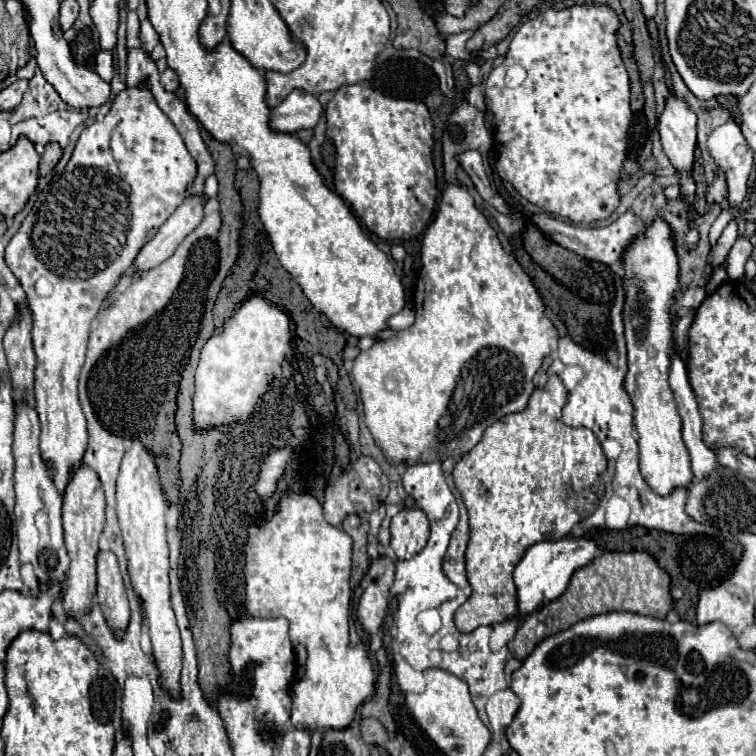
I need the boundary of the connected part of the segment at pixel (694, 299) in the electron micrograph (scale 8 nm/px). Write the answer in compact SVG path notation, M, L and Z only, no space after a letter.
M696 288L696 290L684 290L682 296L674 302L672 312L676 312L680 306L684 308L698 308L704 300L704 288Z

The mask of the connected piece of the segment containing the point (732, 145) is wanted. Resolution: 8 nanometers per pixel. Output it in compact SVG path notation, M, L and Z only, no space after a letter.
M732 120L726 122L724 126L716 128L716 130L710 134L710 138L708 138L708 150L710 150L712 158L716 160L716 164L718 164L720 168L724 168L726 178L728 178L728 208L724 208L724 210L720 212L720 216L716 218L716 222L714 222L712 228L710 228L710 246L716 246L722 230L724 230L726 224L732 220L734 206L740 206L740 202L746 198L748 176L750 176L750 172L752 172L752 168L754 168L754 152L750 150L750 146L748 146L748 142L744 140L740 128L738 128L736 122L732 122Z

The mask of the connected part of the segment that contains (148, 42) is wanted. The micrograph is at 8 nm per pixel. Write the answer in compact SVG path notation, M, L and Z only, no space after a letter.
M144 20L142 24L140 24L140 36L142 36L142 42L144 42L144 50L150 54L152 52L152 48L160 42L158 40L158 34L156 34L156 30L152 28L152 24L148 22L148 20Z

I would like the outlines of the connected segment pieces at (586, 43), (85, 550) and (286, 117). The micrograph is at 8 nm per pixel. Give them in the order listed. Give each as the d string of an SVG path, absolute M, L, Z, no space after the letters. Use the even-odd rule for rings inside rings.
M596 4L596 6L572 6L566 10L546 10L540 12L534 20L524 22L518 32L514 34L508 54L504 58L504 62L492 70L492 74L488 76L486 82L486 108L494 114L494 144L498 150L498 158L496 158L496 172L502 180L510 182L514 186L514 190L526 198L528 202L532 202L534 206L542 208L548 214L554 216L562 216L568 218L576 224L586 222L600 222L610 218L610 214L618 208L620 204L620 192L618 192L618 182L622 180L622 162L626 160L626 148L628 148L628 126L630 126L630 118L632 118L632 110L630 110L630 84L628 84L628 72L622 64L620 58L620 50L616 44L616 30L618 30L618 18L616 12L604 4ZM514 64L520 64L522 68L526 68L526 80L518 86L518 88L508 88L504 84L504 76L506 70Z
M84 462L76 466L70 474L68 486L62 494L62 516L64 516L64 542L70 556L70 570L66 576L66 596L62 608L68 614L86 612L90 608L92 594L96 592L96 554L98 554L98 536L104 526L104 490L100 478L94 470L88 470Z
M302 90L290 92L282 104L270 110L270 128L274 132L294 134L300 128L314 128L320 120L322 106L316 96Z

